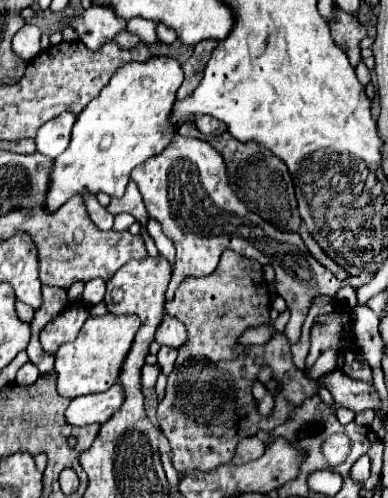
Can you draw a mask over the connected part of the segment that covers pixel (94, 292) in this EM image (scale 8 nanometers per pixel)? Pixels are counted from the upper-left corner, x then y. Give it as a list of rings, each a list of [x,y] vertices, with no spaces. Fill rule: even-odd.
[[[93,279],[85,283],[85,291],[83,291],[85,301],[91,301],[91,305],[97,305],[99,301],[103,301],[103,297],[105,297],[105,281]]]

